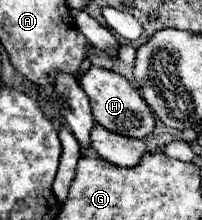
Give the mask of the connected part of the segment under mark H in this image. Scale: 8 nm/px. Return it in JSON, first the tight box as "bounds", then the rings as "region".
{"bounds":[79,66,155,138],"region":[[[93,66],[89,72],[83,74],[79,84],[85,90],[85,94],[89,96],[95,122],[101,124],[103,128],[107,128],[115,134],[121,134],[121,136],[129,136],[129,138],[145,138],[153,132],[155,118],[153,118],[153,114],[149,114],[149,108],[145,106],[145,100],[141,98],[139,90],[133,88],[133,84],[127,78],[123,78],[111,70]]]}

